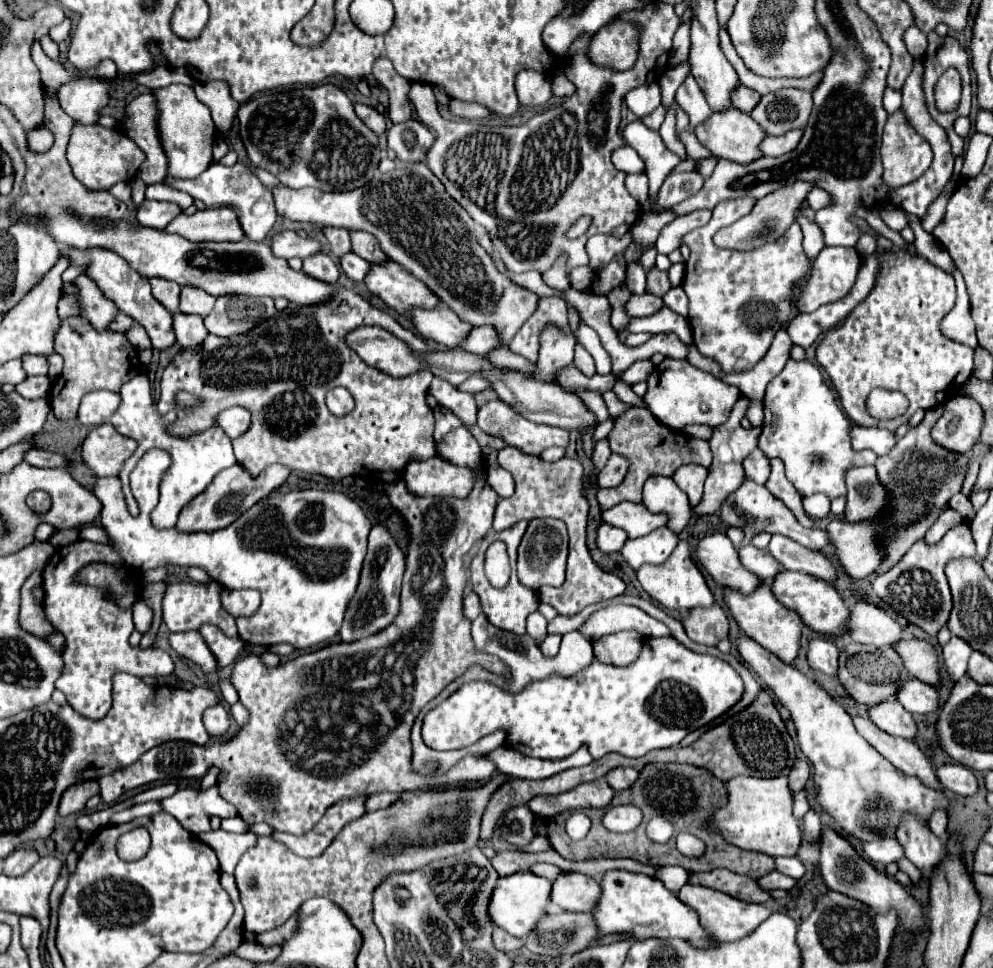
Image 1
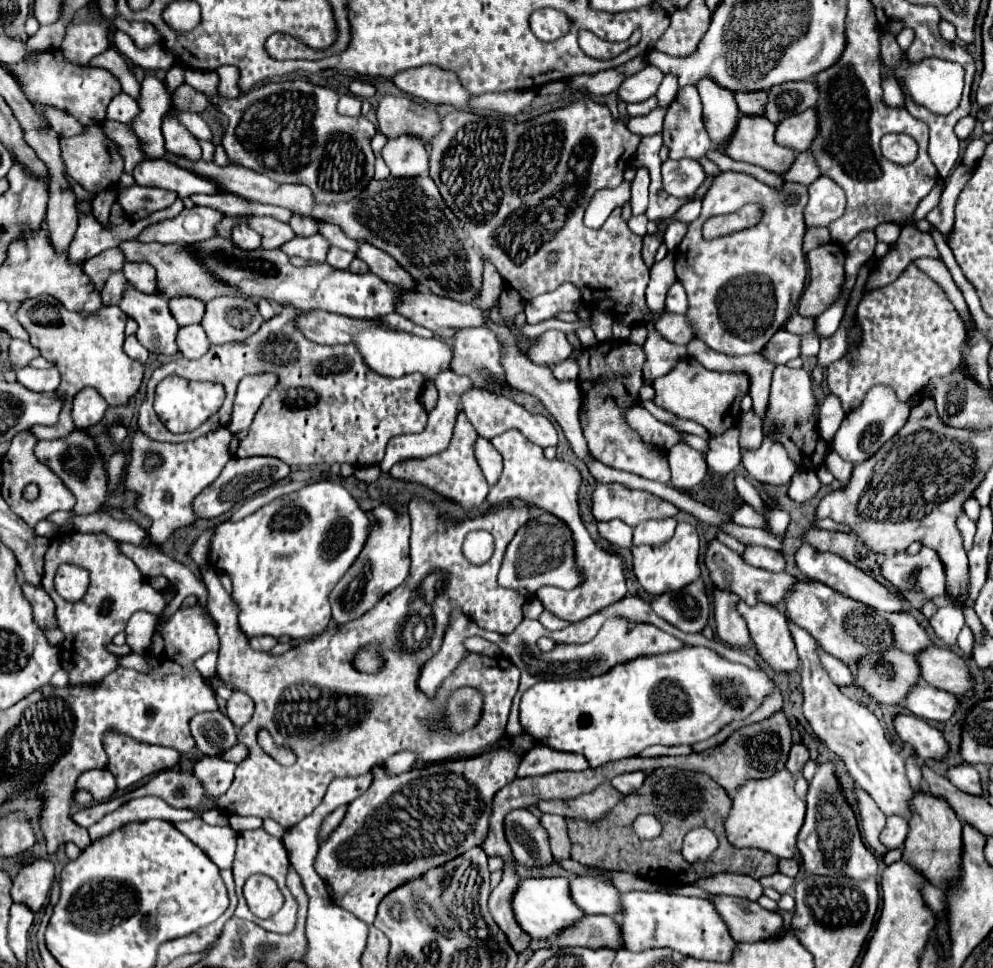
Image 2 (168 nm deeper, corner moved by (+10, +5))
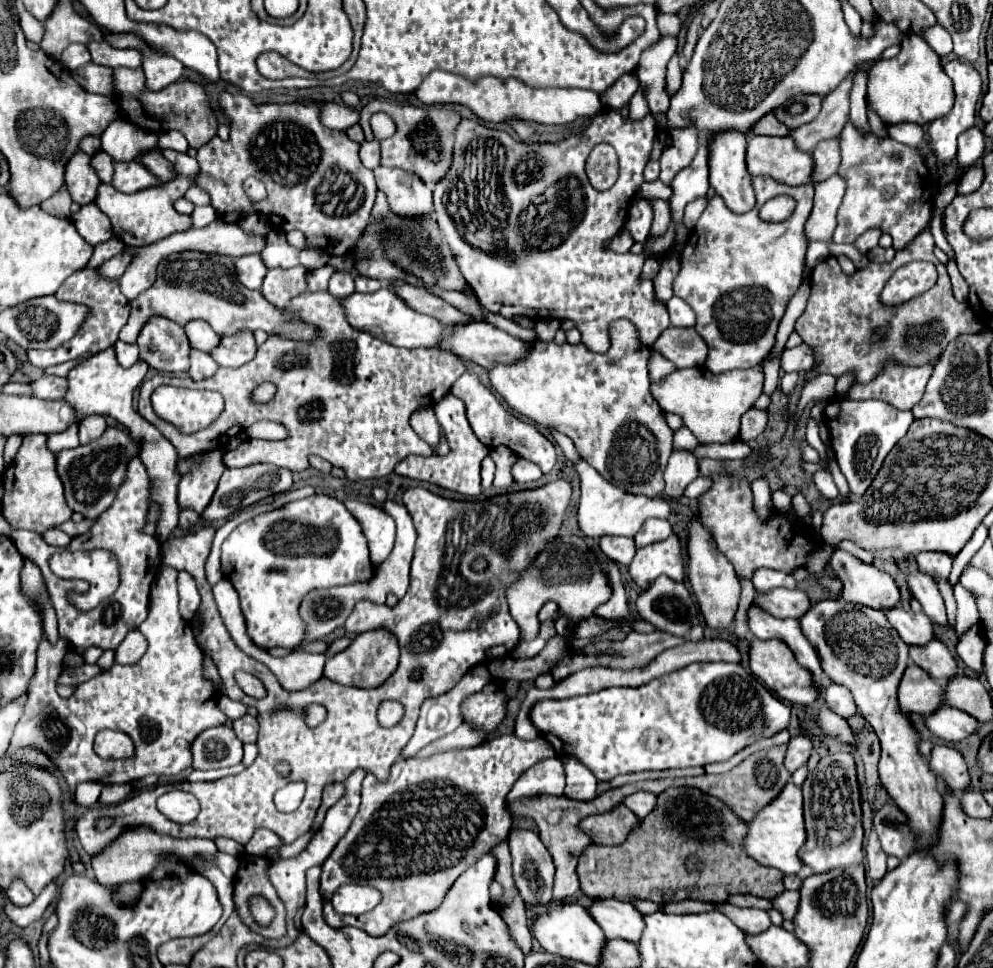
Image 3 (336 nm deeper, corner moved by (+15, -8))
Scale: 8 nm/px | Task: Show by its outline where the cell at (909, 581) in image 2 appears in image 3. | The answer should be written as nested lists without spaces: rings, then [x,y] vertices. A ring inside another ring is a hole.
[[[919,552],[917,554],[917,566],[925,570],[925,574],[947,578],[953,566],[953,558],[945,552]]]

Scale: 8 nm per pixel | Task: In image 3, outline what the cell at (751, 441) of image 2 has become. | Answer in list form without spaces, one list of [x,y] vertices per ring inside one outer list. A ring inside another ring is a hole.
[[[753,408],[753,410],[745,412],[743,418],[741,418],[741,434],[739,434],[739,438],[745,440],[745,442],[757,438],[767,428],[767,418],[769,418],[767,410]]]

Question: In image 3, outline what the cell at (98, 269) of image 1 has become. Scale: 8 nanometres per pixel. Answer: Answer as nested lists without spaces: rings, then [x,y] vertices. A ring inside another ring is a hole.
[[[151,318],[139,338],[141,360],[159,372],[187,372],[191,344],[185,330],[167,318]]]

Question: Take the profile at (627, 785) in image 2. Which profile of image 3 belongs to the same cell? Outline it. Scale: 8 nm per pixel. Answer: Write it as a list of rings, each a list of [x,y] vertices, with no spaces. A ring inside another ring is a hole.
[[[637,792],[625,800],[625,806],[633,810],[641,820],[653,812],[655,804],[657,804],[657,796],[651,792]]]

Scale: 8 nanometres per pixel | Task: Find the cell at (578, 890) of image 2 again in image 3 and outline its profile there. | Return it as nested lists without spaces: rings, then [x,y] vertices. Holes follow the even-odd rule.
[[[595,902],[589,914],[603,928],[607,938],[621,938],[637,944],[645,928],[641,912],[627,902]]]

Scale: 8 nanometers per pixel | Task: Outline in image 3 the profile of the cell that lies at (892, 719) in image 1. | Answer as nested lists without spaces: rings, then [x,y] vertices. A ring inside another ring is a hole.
[[[935,746],[931,752],[929,766],[935,772],[935,776],[941,778],[953,792],[969,790],[971,776],[969,776],[963,756],[955,748]]]

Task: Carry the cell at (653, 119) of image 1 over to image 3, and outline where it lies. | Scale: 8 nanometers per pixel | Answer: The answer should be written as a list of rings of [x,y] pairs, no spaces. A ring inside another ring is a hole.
[[[639,88],[629,102],[629,116],[633,120],[641,120],[647,114],[649,114],[649,106],[647,106],[647,100],[645,100],[645,88]]]

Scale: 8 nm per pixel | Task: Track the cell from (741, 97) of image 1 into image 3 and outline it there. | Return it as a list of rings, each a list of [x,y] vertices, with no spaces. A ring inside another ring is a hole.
[[[767,114],[765,118],[761,118],[761,122],[757,122],[753,132],[755,134],[767,134],[767,136],[789,136],[791,128],[785,126],[783,122],[779,122],[773,114]]]

